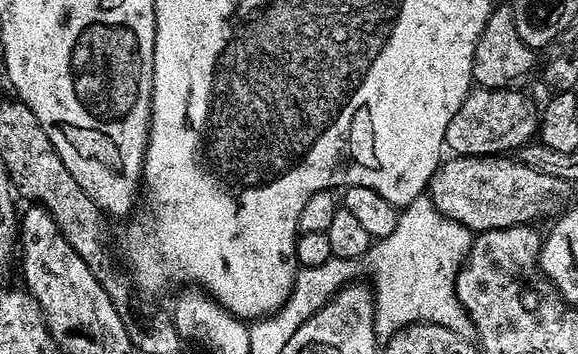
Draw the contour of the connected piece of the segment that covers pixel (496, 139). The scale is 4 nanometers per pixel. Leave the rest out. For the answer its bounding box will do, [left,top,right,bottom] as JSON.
[444,87,538,156]

